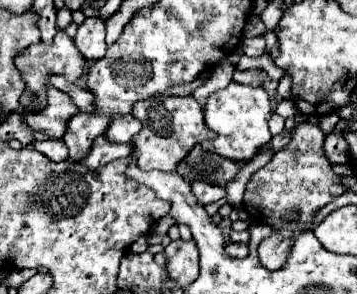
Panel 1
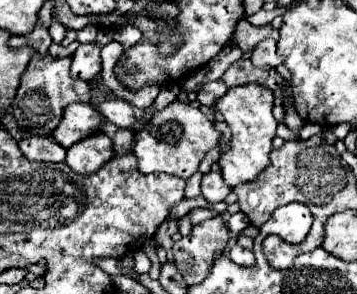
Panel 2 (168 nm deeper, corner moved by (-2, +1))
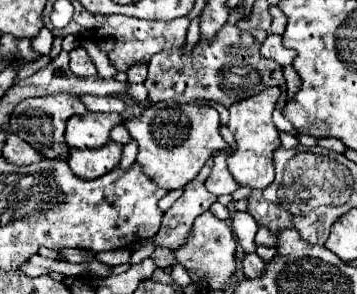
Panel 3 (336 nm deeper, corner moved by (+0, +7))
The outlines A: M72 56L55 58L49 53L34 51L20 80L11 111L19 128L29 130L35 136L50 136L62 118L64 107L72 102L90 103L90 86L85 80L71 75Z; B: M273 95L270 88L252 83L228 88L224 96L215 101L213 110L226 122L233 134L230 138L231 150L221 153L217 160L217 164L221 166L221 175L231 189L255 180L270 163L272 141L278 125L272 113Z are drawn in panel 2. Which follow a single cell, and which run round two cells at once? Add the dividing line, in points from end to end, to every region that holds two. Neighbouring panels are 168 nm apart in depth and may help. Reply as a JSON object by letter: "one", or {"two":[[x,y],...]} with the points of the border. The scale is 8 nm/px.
{"A":"one","B":"one"}

